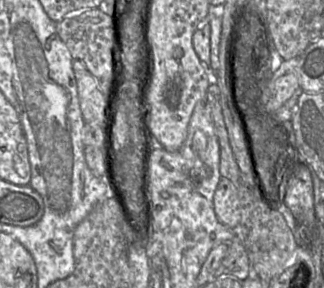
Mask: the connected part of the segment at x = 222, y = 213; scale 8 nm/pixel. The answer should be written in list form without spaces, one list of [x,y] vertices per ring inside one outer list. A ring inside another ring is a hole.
[[[221,177],[213,196],[213,209],[218,221],[226,227],[235,228],[241,221],[241,202],[237,188]]]

